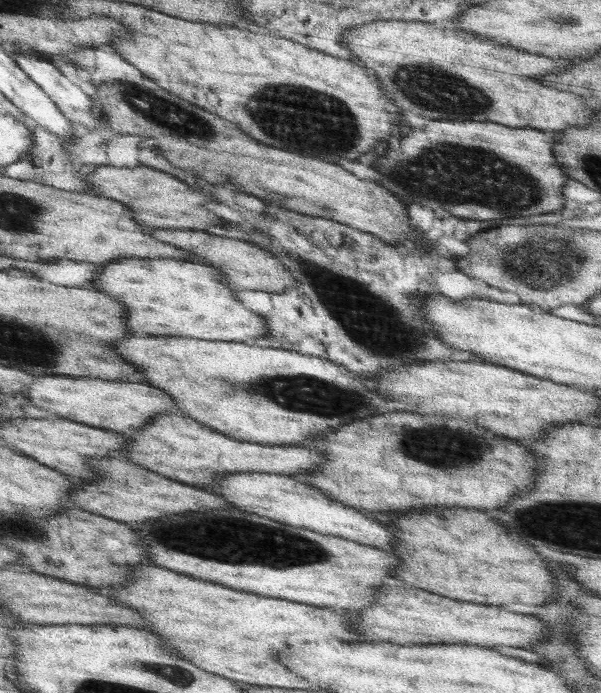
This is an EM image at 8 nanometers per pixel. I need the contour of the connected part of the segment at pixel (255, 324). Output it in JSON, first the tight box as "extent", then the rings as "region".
{"extent":[92,258,268,341],"region":[[[120,258],[100,264],[106,266],[98,270],[98,278],[92,282],[95,290],[110,292],[110,296],[118,296],[118,300],[126,300],[130,308],[134,308],[134,316],[130,316],[130,328],[152,334],[152,336],[194,336],[196,340],[208,341],[240,341],[254,340],[268,335],[268,323],[264,315],[244,307],[244,303],[236,297],[236,289],[222,281],[222,275],[206,263],[183,261],[176,259],[144,259]]]}

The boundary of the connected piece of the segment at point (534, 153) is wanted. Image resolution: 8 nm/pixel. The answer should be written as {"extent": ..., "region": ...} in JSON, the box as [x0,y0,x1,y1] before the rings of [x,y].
{"extent":[378,122,572,220],"region":[[[432,122],[422,130],[406,134],[400,140],[400,152],[388,150],[386,156],[378,160],[378,170],[382,174],[382,187],[405,205],[416,203],[432,210],[442,208],[455,217],[472,220],[538,216],[562,210],[566,202],[562,188],[572,178],[568,178],[554,157],[554,144],[558,141],[553,132],[506,128],[496,122]]]}

